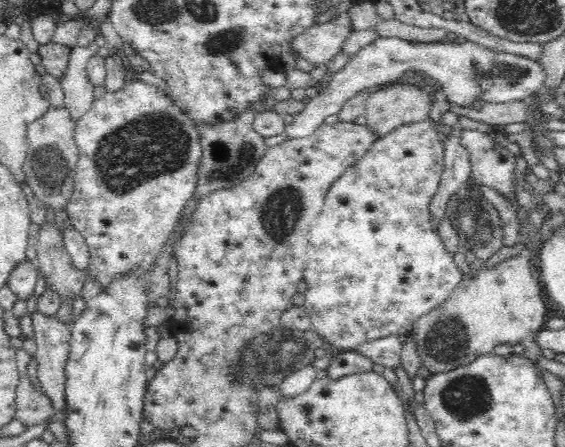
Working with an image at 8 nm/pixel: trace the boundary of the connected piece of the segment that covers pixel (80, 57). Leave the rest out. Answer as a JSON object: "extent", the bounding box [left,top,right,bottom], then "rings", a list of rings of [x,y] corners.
{"extent":[61,22,109,123],"rings":[[[100,22],[95,25],[97,36],[89,46],[76,45],[71,48],[68,65],[61,79],[65,106],[74,123],[90,111],[95,100],[95,85],[88,79],[87,63],[92,56],[97,55],[100,47],[109,46],[108,40],[99,31]]]}

